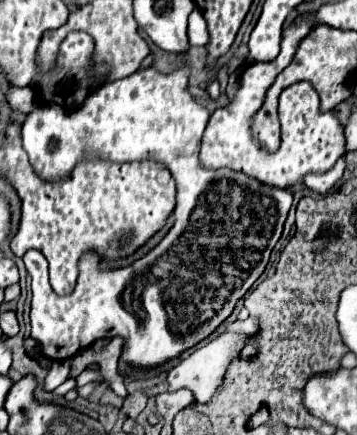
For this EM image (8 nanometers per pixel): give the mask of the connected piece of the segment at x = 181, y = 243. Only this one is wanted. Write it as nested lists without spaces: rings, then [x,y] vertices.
[[[184,62],[172,74],[160,75],[146,68],[122,80],[106,82],[92,96],[86,98],[84,106],[66,112],[56,104],[36,106],[24,120],[22,144],[42,180],[60,180],[70,168],[76,166],[78,156],[104,156],[108,160],[138,160],[154,158],[162,162],[176,178],[178,196],[174,208],[174,226],[166,238],[142,260],[134,262],[122,270],[110,270],[94,252],[86,252],[80,260],[80,276],[74,292],[70,296],[54,294],[48,282],[48,262],[46,258],[30,250],[24,256],[26,272],[32,278],[32,310],[30,310],[30,338],[38,342],[42,354],[50,360],[68,360],[80,350],[86,350],[96,340],[120,336],[124,340],[120,360],[136,370],[152,370],[176,360],[186,350],[194,348],[234,312],[236,302],[252,288],[252,284],[264,272],[272,248],[276,246],[288,210],[292,206],[292,192],[262,184],[246,174],[222,170],[206,170],[200,164],[200,142],[204,128],[210,120],[210,112],[196,104],[186,92],[188,88],[188,62]]]

